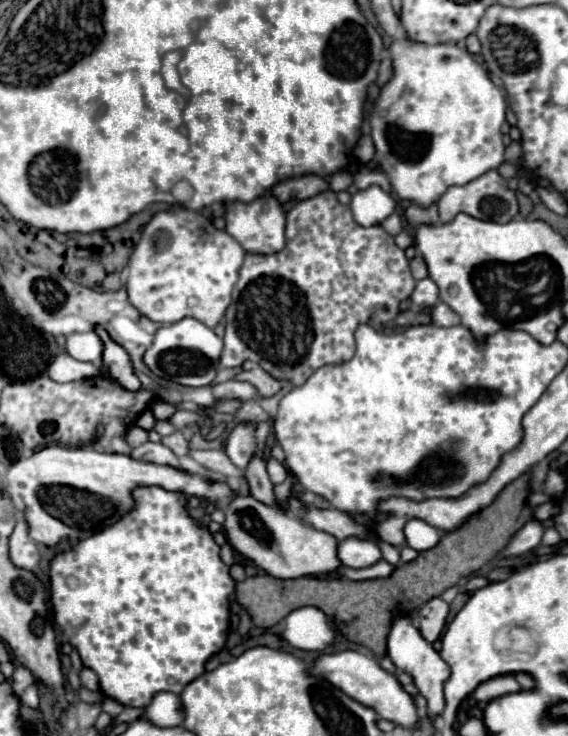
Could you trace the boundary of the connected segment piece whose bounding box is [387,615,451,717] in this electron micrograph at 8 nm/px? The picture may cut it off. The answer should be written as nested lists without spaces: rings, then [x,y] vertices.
[[[401,615],[395,617],[389,639],[387,639],[387,655],[391,657],[391,661],[395,663],[397,669],[403,669],[405,673],[409,673],[413,677],[415,687],[419,689],[419,693],[427,699],[427,715],[429,717],[437,717],[443,713],[445,709],[445,697],[443,697],[443,685],[451,675],[449,665],[439,657],[439,653],[421,637],[421,633],[417,631],[417,627],[413,627],[411,617]]]

